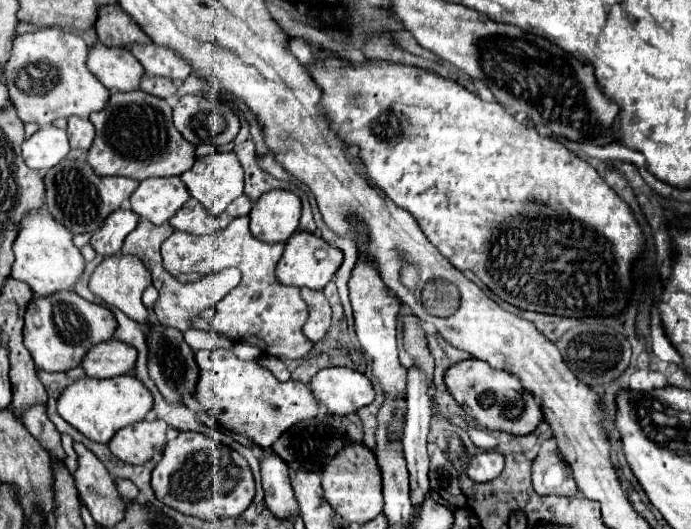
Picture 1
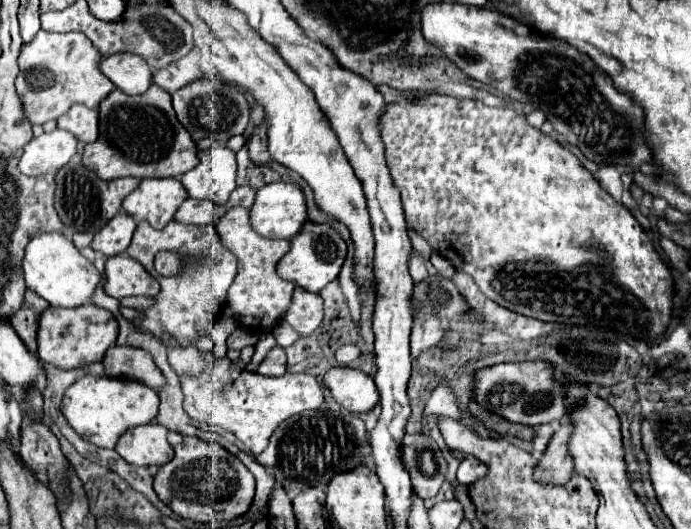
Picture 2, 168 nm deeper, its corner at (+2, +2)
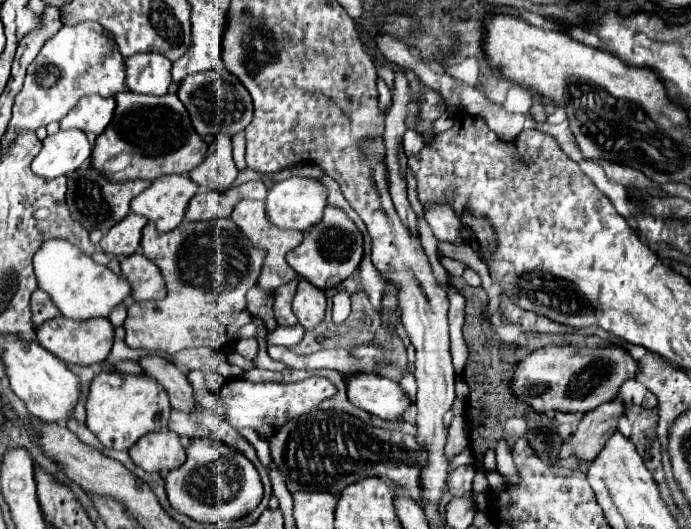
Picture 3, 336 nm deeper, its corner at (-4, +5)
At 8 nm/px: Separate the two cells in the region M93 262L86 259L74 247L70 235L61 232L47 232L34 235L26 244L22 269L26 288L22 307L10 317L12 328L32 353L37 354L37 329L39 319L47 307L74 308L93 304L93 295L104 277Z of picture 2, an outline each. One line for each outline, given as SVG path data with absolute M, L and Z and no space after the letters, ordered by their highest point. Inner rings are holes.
M47 232L34 235L26 244L22 269L26 288L45 299L49 306L74 308L93 304L93 295L104 277L93 262L86 259L74 247L70 235L61 232Z
M25 291L22 307L15 315L10 317L12 328L18 332L18 336L32 353L37 354L37 329L39 319L44 310L49 307L45 299L34 291Z

